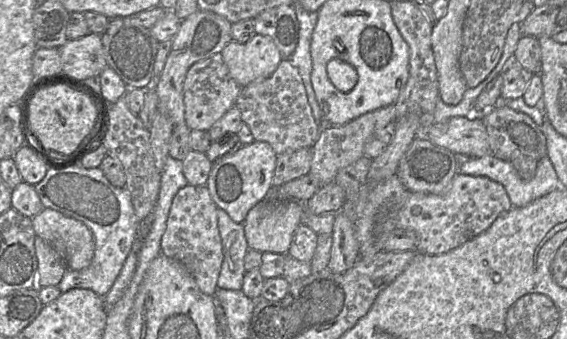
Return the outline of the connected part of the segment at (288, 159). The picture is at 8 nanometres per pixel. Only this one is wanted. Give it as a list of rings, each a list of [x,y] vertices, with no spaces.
[[[302,148],[277,155],[272,180],[273,188],[278,188],[294,179],[309,174],[312,160],[312,148]]]

